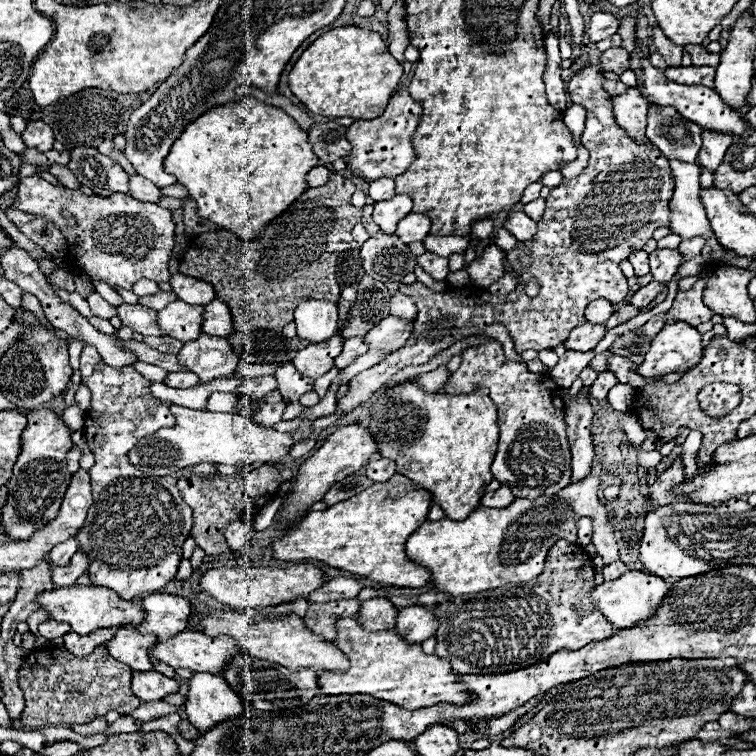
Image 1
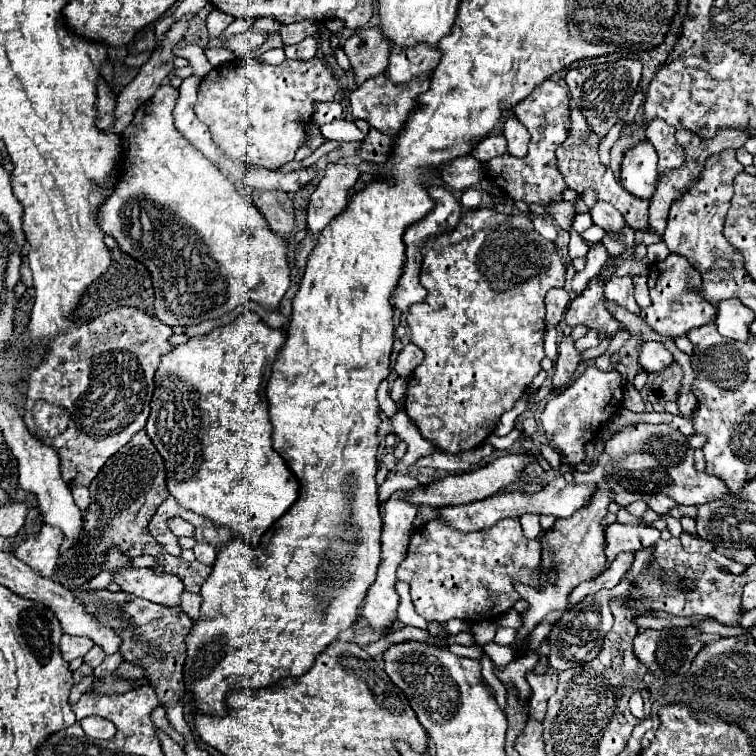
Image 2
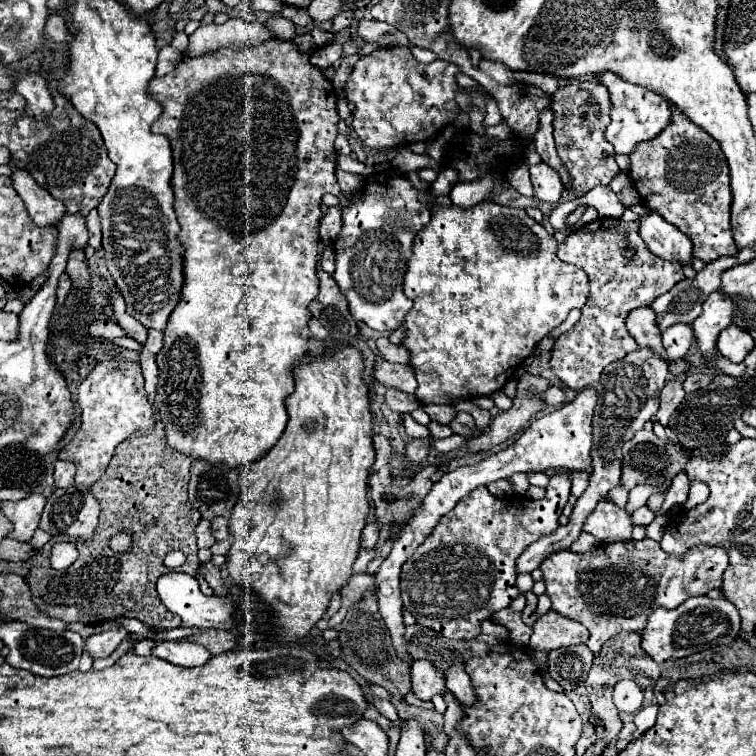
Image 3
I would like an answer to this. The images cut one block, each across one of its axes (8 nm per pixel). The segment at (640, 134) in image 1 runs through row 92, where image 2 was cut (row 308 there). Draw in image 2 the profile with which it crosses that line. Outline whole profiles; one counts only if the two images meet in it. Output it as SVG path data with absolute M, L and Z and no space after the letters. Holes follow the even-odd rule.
M612 274L610 280L606 282L604 294L606 294L606 300L610 300L610 302L614 302L614 304L618 304L618 306L622 306L622 308L626 308L630 312L634 312L636 316L640 316L640 306L634 300L632 276L620 278L620 276Z

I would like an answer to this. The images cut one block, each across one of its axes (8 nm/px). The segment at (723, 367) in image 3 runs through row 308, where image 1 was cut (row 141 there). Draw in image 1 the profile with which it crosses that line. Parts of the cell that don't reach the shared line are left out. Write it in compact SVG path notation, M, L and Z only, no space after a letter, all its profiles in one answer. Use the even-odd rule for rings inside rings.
M702 130L702 150L698 154L698 164L708 170L716 170L716 166L720 166L732 142L734 138L730 134L716 134L714 130Z

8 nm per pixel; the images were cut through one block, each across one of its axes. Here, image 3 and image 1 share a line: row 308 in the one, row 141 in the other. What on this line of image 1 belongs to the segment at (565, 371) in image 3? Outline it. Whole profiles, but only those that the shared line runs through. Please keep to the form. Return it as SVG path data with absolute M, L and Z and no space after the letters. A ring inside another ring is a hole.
M584 66L568 82L572 104L586 108L582 144L592 158L580 176L562 180L562 188L556 186L550 190L538 232L532 240L520 242L508 252L510 268L520 274L520 286L512 294L498 298L488 296L486 290L476 286L466 286L464 290L456 286L434 292L422 282L400 284L400 292L410 296L418 306L412 338L386 360L356 374L348 382L348 392L338 400L342 414L370 400L398 370L428 362L430 356L446 350L464 336L478 334L488 324L506 324L514 338L514 348L520 354L526 350L548 350L564 344L570 332L584 322L584 310L592 300L604 298L612 304L620 304L628 296L620 262L632 252L642 250L658 226L670 226L668 202L674 192L674 182L668 158L664 158L658 148L636 146L636 142L618 128L612 114L612 100L602 88L604 80L596 66ZM524 248L532 252L532 266L528 270L518 262ZM530 278L540 280L540 294L536 298L528 298L522 290L522 284Z

